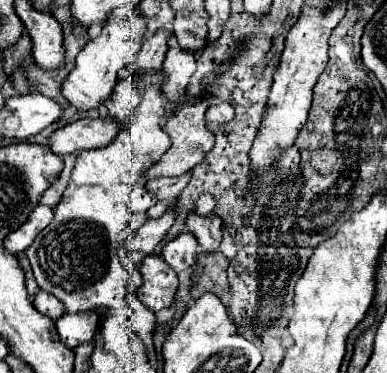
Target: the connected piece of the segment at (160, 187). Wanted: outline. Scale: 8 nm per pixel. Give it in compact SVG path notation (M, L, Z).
M190 172L178 176L178 178L154 178L146 182L146 190L154 192L154 196L158 198L158 202L154 204L154 208L150 208L148 218L158 218L162 216L172 202L176 202L178 194L182 192L182 188L190 182Z

